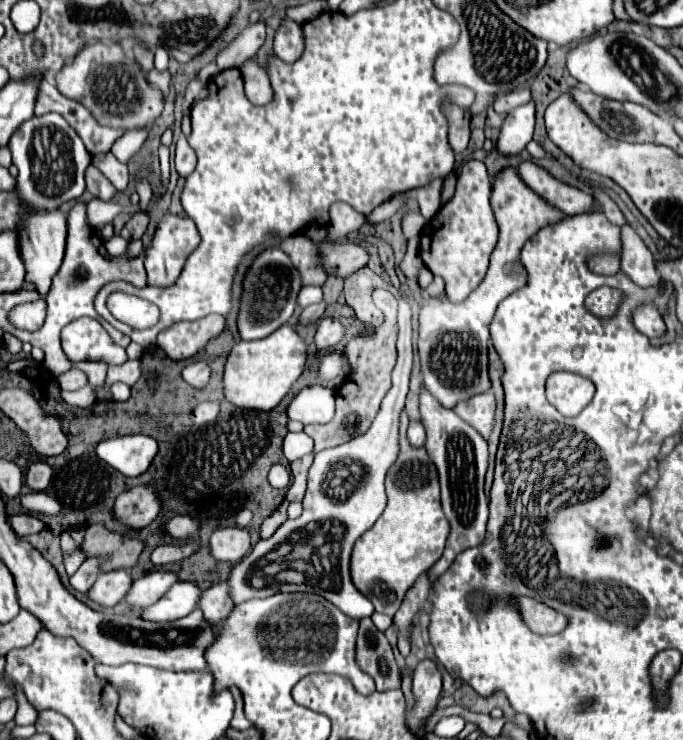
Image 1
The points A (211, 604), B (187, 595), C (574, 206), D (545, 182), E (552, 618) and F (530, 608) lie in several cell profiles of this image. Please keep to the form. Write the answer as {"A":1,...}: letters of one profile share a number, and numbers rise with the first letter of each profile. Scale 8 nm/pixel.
{"A":1,"B":2,"C":3,"D":3,"E":4,"F":4}

